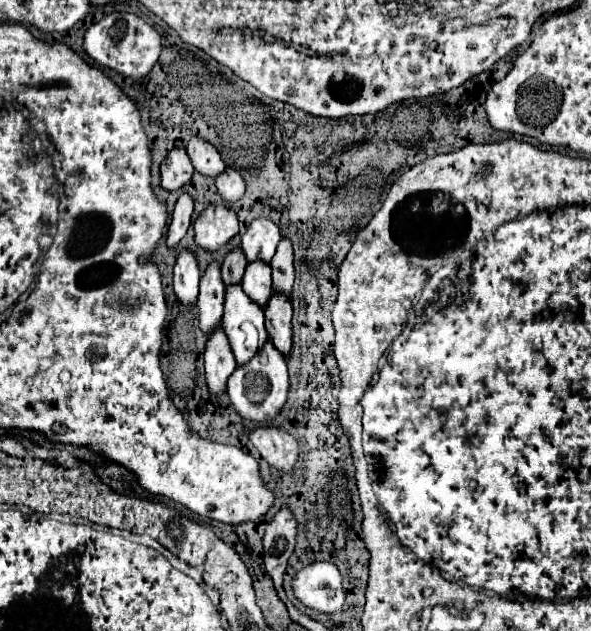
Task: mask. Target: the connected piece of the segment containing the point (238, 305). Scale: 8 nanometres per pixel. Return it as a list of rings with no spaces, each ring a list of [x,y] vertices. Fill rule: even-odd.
[[[229,287],[227,295],[225,295],[225,315],[223,315],[223,331],[229,339],[231,351],[237,359],[237,365],[243,367],[247,365],[255,353],[247,351],[243,341],[245,341],[245,333],[241,331],[241,323],[243,321],[251,321],[257,331],[259,331],[259,347],[265,345],[267,341],[267,331],[265,331],[265,317],[263,311],[259,311],[259,307],[255,307],[255,303],[251,303],[251,299],[247,299],[247,295],[243,293],[241,287]]]

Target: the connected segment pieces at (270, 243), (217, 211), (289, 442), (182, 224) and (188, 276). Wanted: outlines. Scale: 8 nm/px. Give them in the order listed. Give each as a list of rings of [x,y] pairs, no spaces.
[[[257,217],[247,227],[241,241],[241,249],[247,257],[247,263],[253,261],[271,263],[279,241],[281,241],[279,227],[269,217]]]
[[[207,207],[195,221],[195,243],[205,251],[227,245],[237,235],[237,215],[227,207]]]
[[[259,427],[249,433],[249,439],[271,467],[281,473],[293,473],[299,459],[299,445],[289,433],[277,427]]]
[[[181,195],[177,199],[177,205],[171,215],[169,231],[167,231],[167,247],[179,245],[179,241],[185,237],[189,225],[191,225],[191,213],[193,213],[193,199],[189,195]]]
[[[181,251],[175,263],[175,277],[173,277],[173,287],[175,287],[175,295],[183,305],[193,305],[197,303],[197,295],[199,295],[199,269],[197,269],[197,261],[195,255],[191,251]]]

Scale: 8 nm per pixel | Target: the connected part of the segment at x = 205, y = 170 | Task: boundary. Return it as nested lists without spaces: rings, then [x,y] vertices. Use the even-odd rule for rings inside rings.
[[[193,137],[187,145],[187,153],[191,157],[195,171],[199,171],[205,177],[217,177],[225,171],[225,163],[223,163],[221,155],[217,153],[217,149],[203,139]]]

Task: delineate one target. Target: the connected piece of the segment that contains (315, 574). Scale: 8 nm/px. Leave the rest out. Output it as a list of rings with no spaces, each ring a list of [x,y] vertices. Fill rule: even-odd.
[[[327,561],[305,565],[293,577],[291,587],[297,601],[317,613],[335,613],[345,601],[339,569]]]

